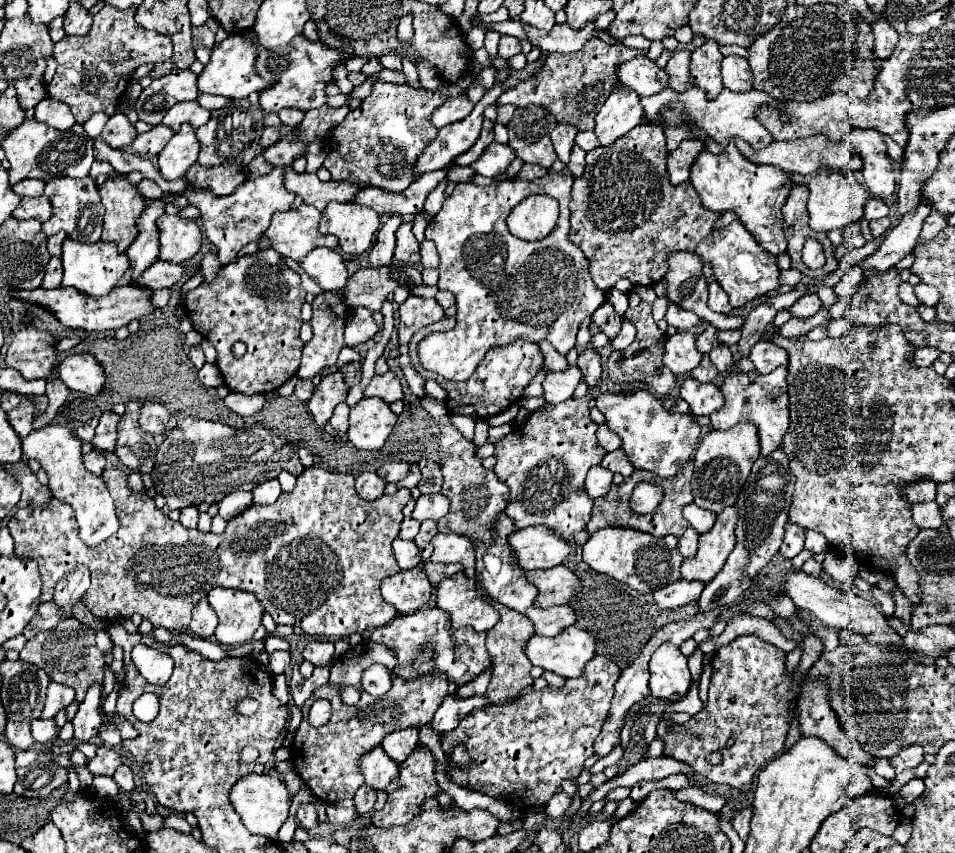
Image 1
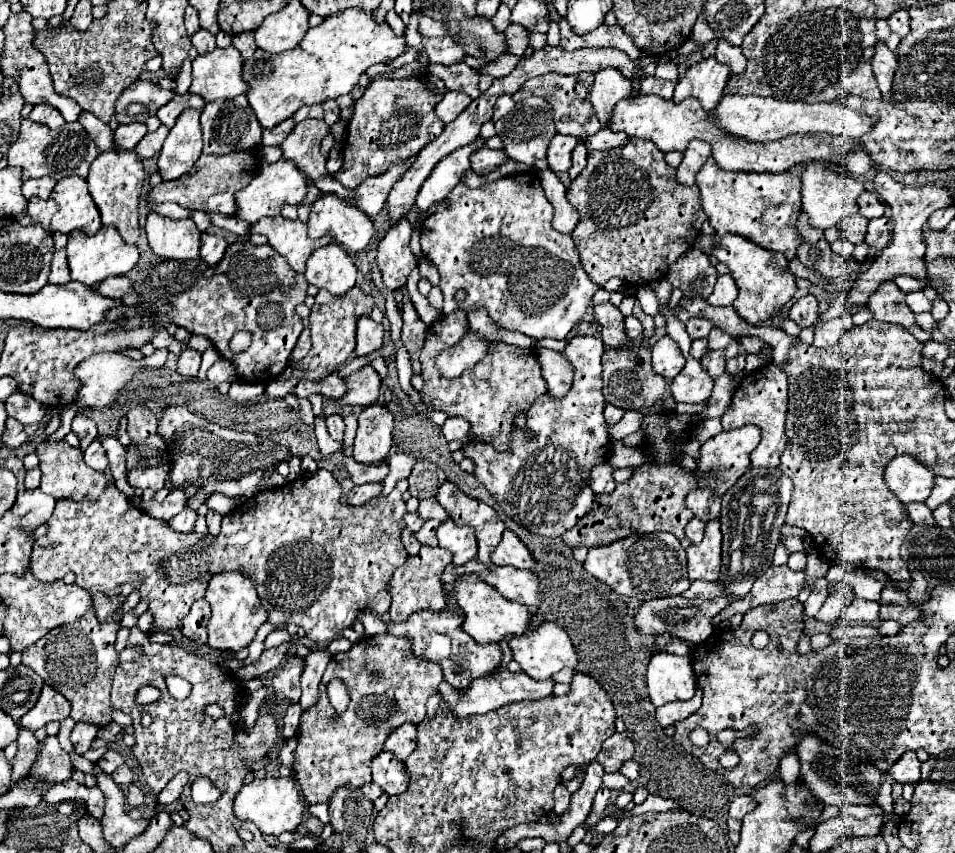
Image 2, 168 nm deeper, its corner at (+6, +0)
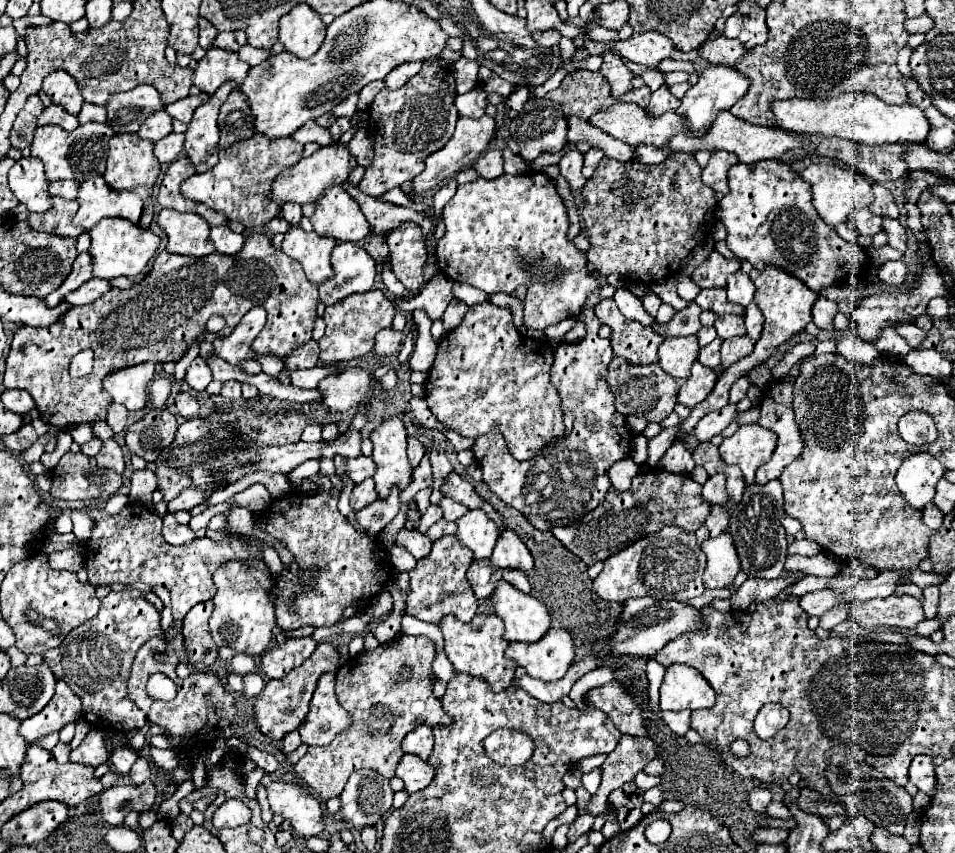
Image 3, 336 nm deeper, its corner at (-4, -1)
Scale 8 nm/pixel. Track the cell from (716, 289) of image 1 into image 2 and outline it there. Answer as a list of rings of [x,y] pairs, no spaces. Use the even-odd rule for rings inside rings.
[[[728,274],[718,276],[714,292],[708,298],[708,304],[712,304],[712,306],[732,306],[736,296],[738,296],[738,288],[736,288],[732,276],[728,276]]]

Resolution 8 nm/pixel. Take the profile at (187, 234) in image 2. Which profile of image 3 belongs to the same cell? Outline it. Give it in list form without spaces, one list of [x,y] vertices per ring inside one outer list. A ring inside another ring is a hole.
[[[162,209],[158,225],[168,235],[168,251],[190,257],[204,257],[214,253],[210,241],[210,225],[196,213],[180,213],[174,209]]]

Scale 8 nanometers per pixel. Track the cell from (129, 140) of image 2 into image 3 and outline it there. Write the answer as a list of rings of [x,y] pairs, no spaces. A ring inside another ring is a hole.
[[[164,109],[148,115],[148,119],[142,123],[142,127],[138,131],[138,135],[142,139],[154,141],[154,143],[160,141],[162,137],[170,135],[170,133],[172,133],[172,117]]]

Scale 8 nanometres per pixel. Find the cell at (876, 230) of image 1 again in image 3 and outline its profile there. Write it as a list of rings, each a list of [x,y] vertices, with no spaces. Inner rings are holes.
[[[884,219],[884,231],[888,233],[888,245],[898,249],[898,251],[906,251],[906,229],[898,219]]]

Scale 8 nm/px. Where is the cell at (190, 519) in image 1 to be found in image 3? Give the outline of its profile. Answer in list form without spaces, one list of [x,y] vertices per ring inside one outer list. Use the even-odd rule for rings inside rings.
[[[166,513],[162,521],[164,521],[162,535],[164,535],[166,541],[172,543],[172,545],[182,545],[182,543],[192,541],[192,539],[196,537],[196,533],[194,533],[188,525],[180,525],[172,513]]]

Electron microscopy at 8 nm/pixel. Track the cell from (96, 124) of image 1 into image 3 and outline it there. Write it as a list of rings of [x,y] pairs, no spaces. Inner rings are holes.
[[[54,71],[50,73],[44,83],[42,83],[42,89],[46,95],[50,95],[50,99],[58,105],[64,105],[68,113],[74,113],[78,115],[80,113],[80,107],[84,103],[82,99],[82,93],[78,89],[78,83],[74,77],[70,77],[68,73],[64,71]]]

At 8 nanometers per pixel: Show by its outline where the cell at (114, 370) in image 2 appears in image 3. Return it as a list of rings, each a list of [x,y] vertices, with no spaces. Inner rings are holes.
[[[154,363],[122,369],[122,373],[112,373],[106,377],[104,389],[114,397],[114,403],[124,403],[130,411],[140,411],[150,403],[148,385],[154,379],[154,371]]]

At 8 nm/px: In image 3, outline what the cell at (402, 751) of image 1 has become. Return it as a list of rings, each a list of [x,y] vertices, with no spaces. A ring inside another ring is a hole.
[[[426,725],[414,729],[414,733],[408,733],[404,737],[404,741],[402,741],[404,753],[418,755],[420,759],[428,759],[430,757],[432,745],[434,745],[434,735],[432,735],[432,729],[426,727]]]

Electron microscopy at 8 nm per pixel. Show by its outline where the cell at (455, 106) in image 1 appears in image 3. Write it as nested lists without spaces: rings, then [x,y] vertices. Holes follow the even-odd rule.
[[[480,87],[456,97],[456,109],[462,117],[478,119],[486,111],[486,105],[488,105],[488,93]]]

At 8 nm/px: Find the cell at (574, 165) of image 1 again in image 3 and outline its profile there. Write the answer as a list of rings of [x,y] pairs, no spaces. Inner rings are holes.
[[[590,149],[590,151],[584,155],[584,169],[582,169],[582,173],[584,173],[586,179],[592,177],[594,169],[596,169],[596,165],[600,163],[602,157],[604,157],[604,153],[602,153],[600,149]]]

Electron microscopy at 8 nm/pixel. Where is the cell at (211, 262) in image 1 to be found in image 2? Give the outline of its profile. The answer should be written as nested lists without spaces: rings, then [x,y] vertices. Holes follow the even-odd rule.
[[[202,236],[202,246],[200,246],[200,258],[208,266],[216,266],[226,250],[226,240],[222,236]]]

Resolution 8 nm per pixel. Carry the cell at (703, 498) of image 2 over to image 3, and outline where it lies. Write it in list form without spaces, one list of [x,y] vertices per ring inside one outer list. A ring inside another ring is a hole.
[[[718,473],[718,475],[712,475],[706,485],[704,485],[704,491],[702,495],[706,497],[706,501],[710,501],[710,505],[726,505],[730,507],[730,497],[726,493],[726,475],[724,473]]]

